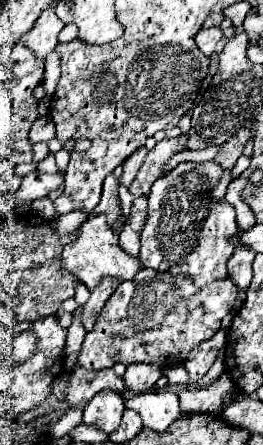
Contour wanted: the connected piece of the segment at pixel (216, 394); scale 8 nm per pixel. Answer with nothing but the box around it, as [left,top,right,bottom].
[179,373,234,413]

